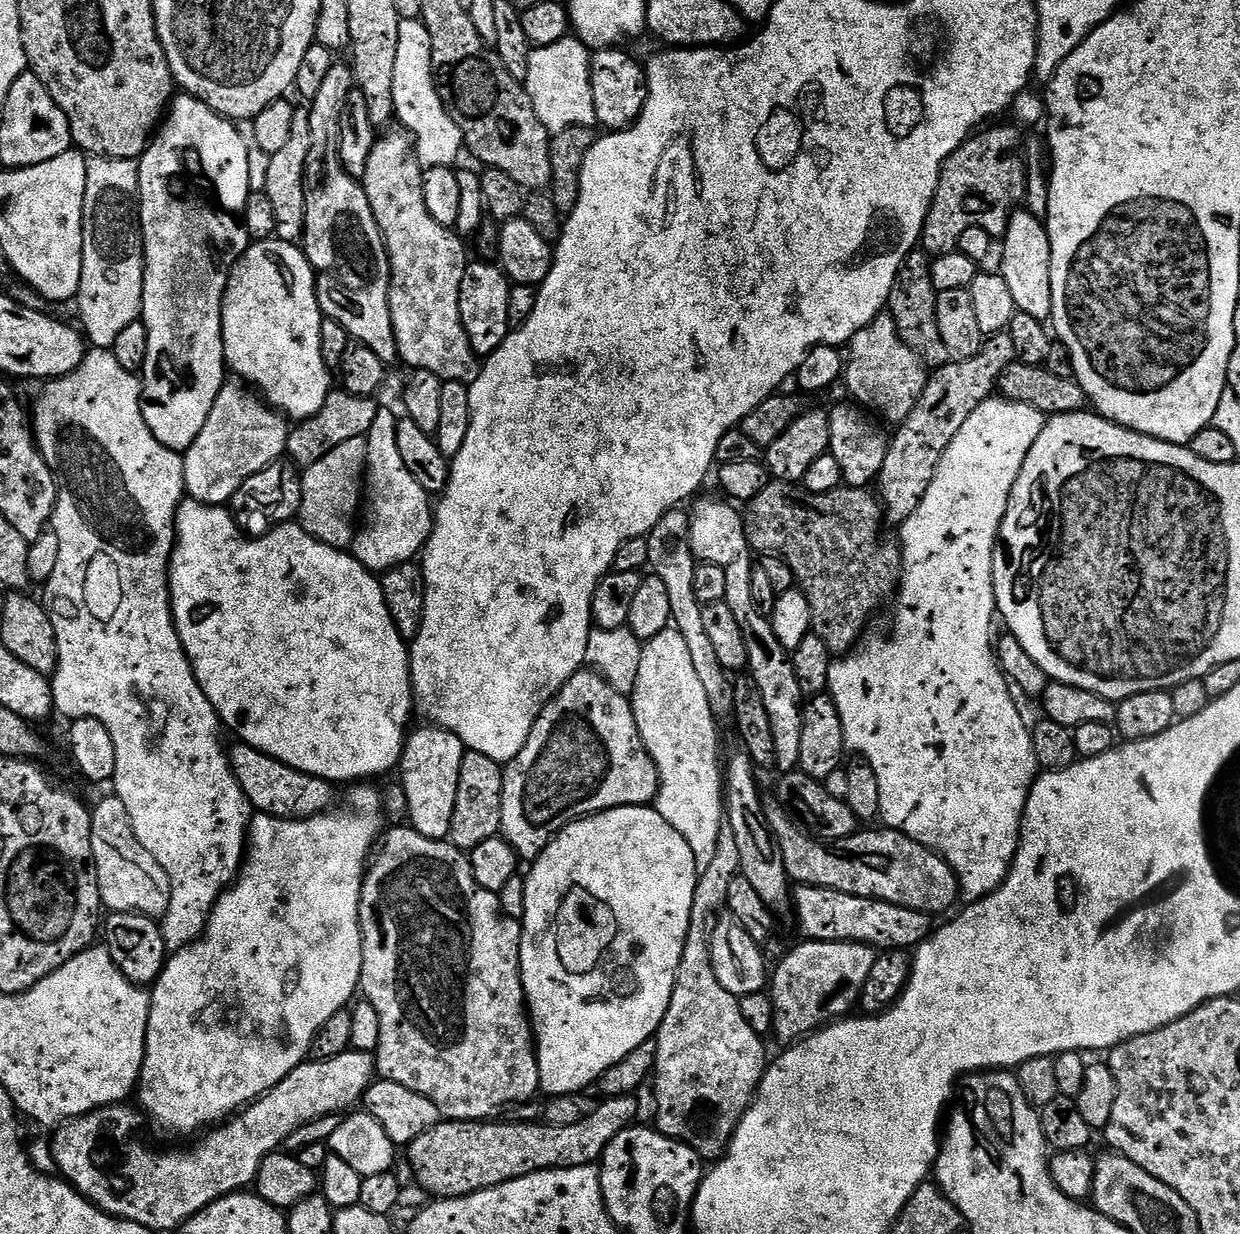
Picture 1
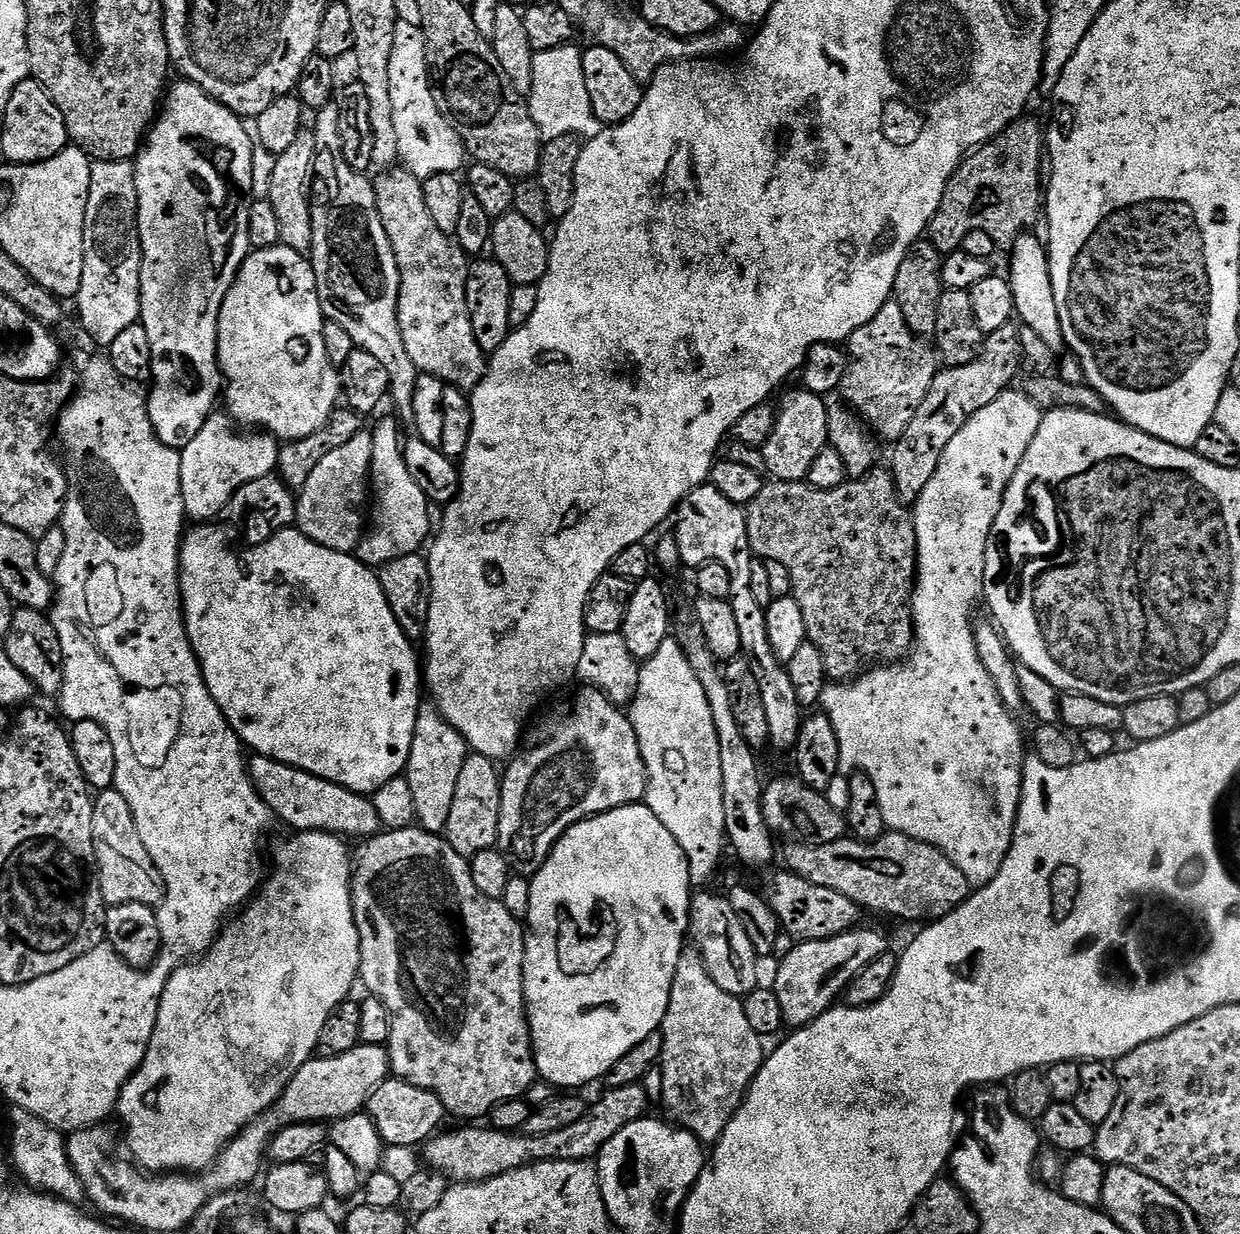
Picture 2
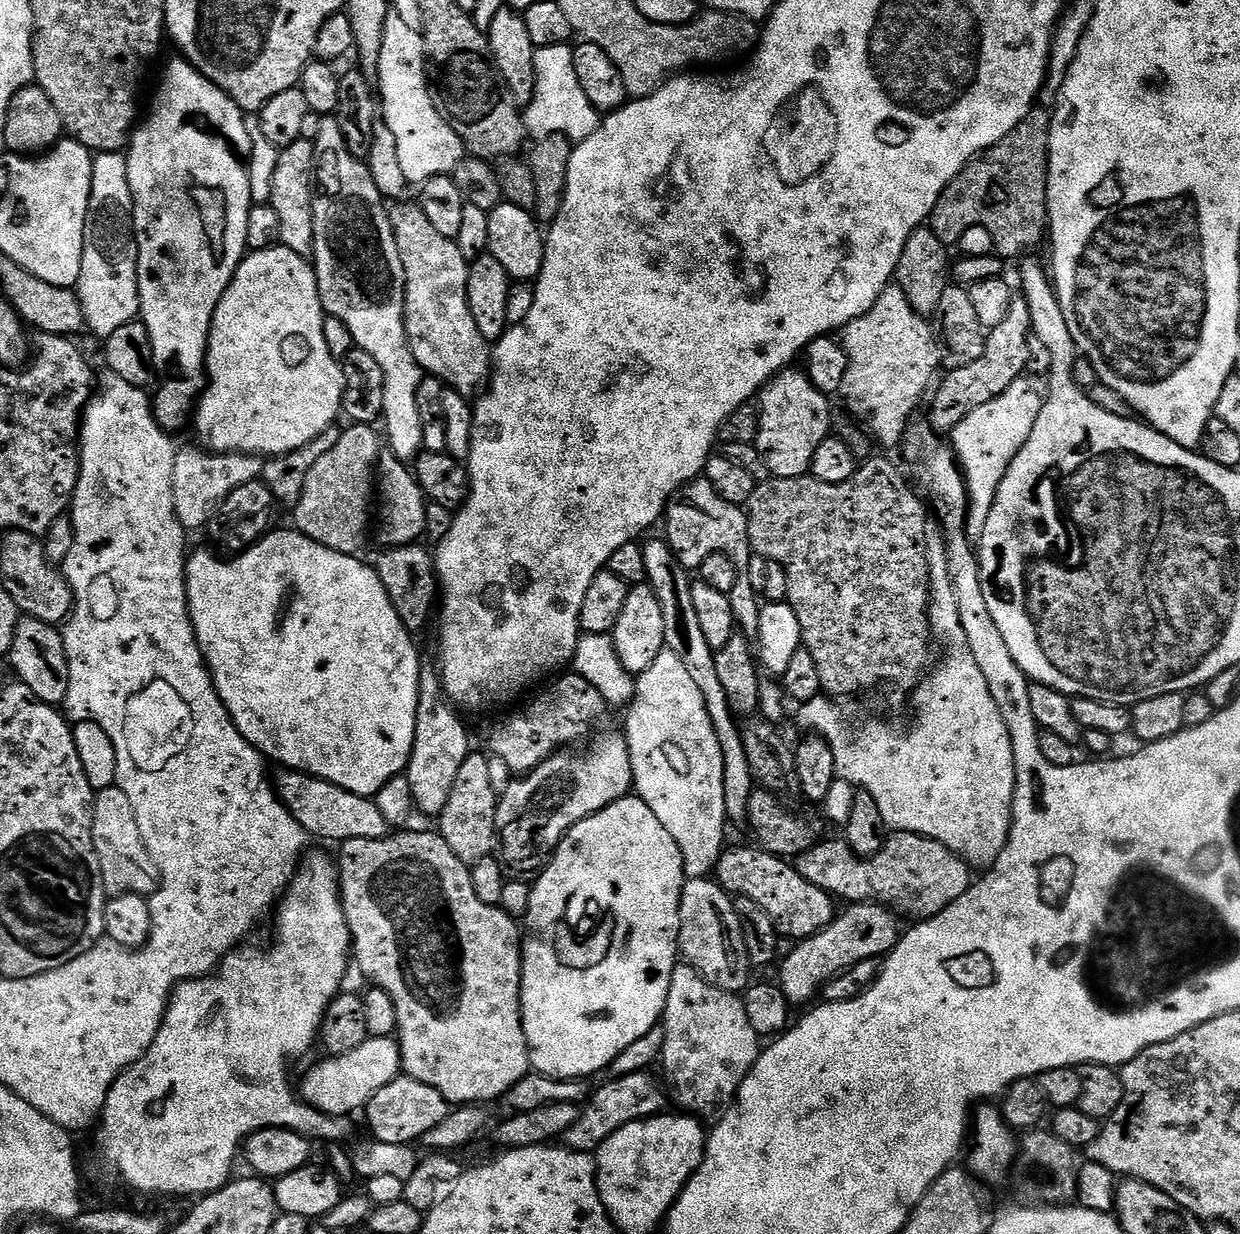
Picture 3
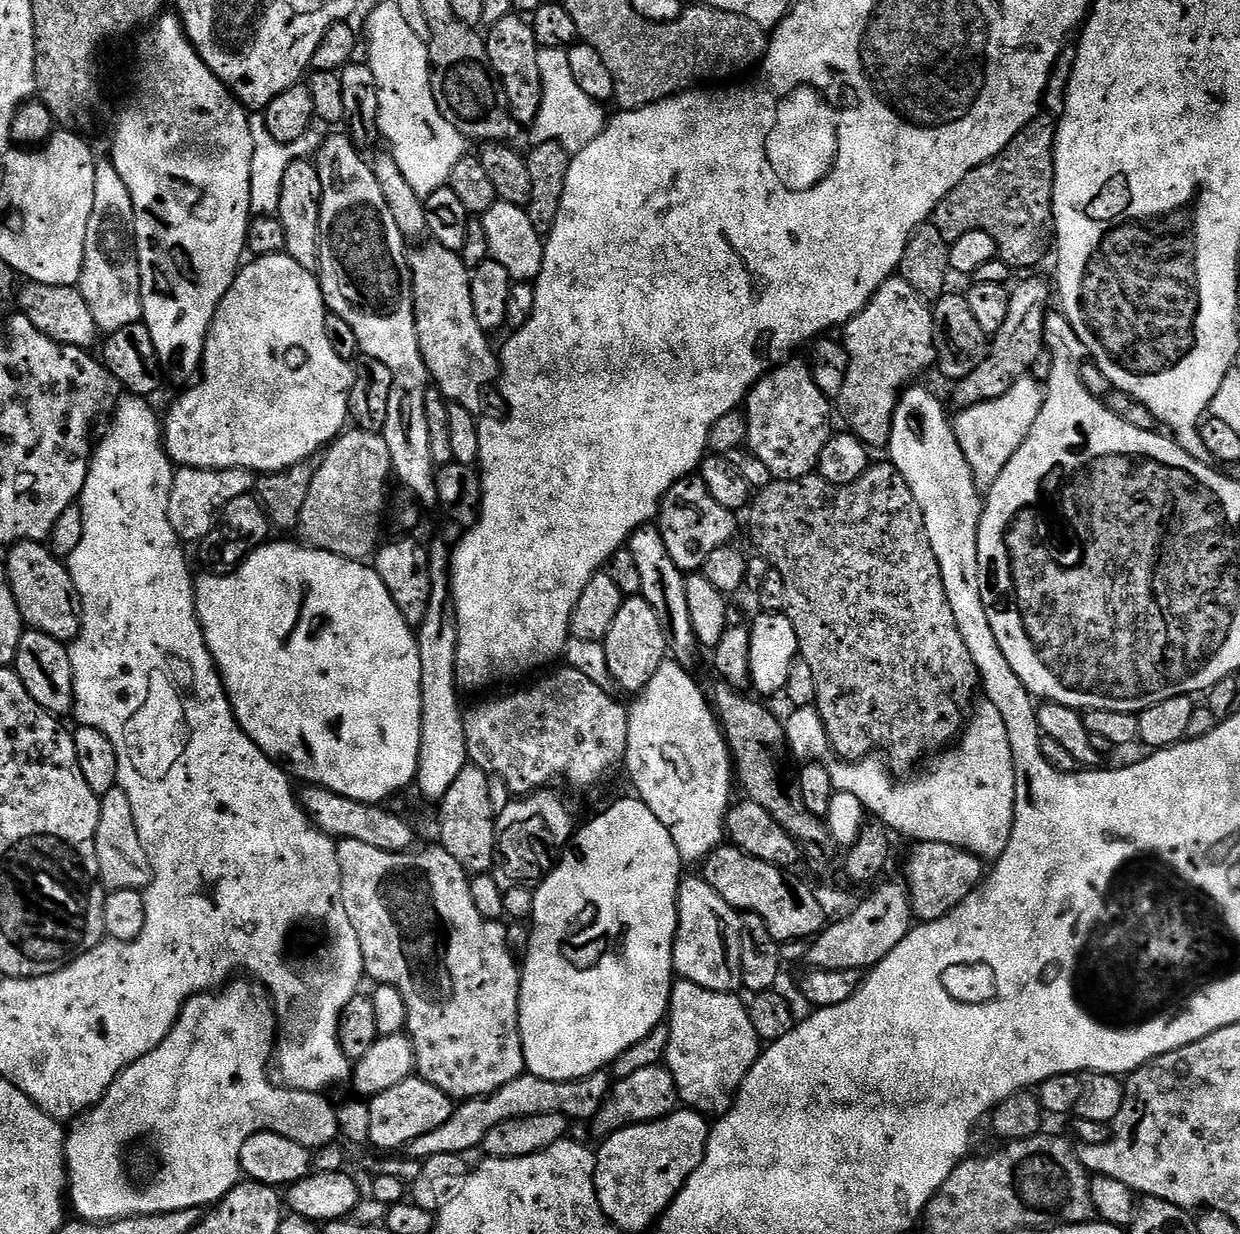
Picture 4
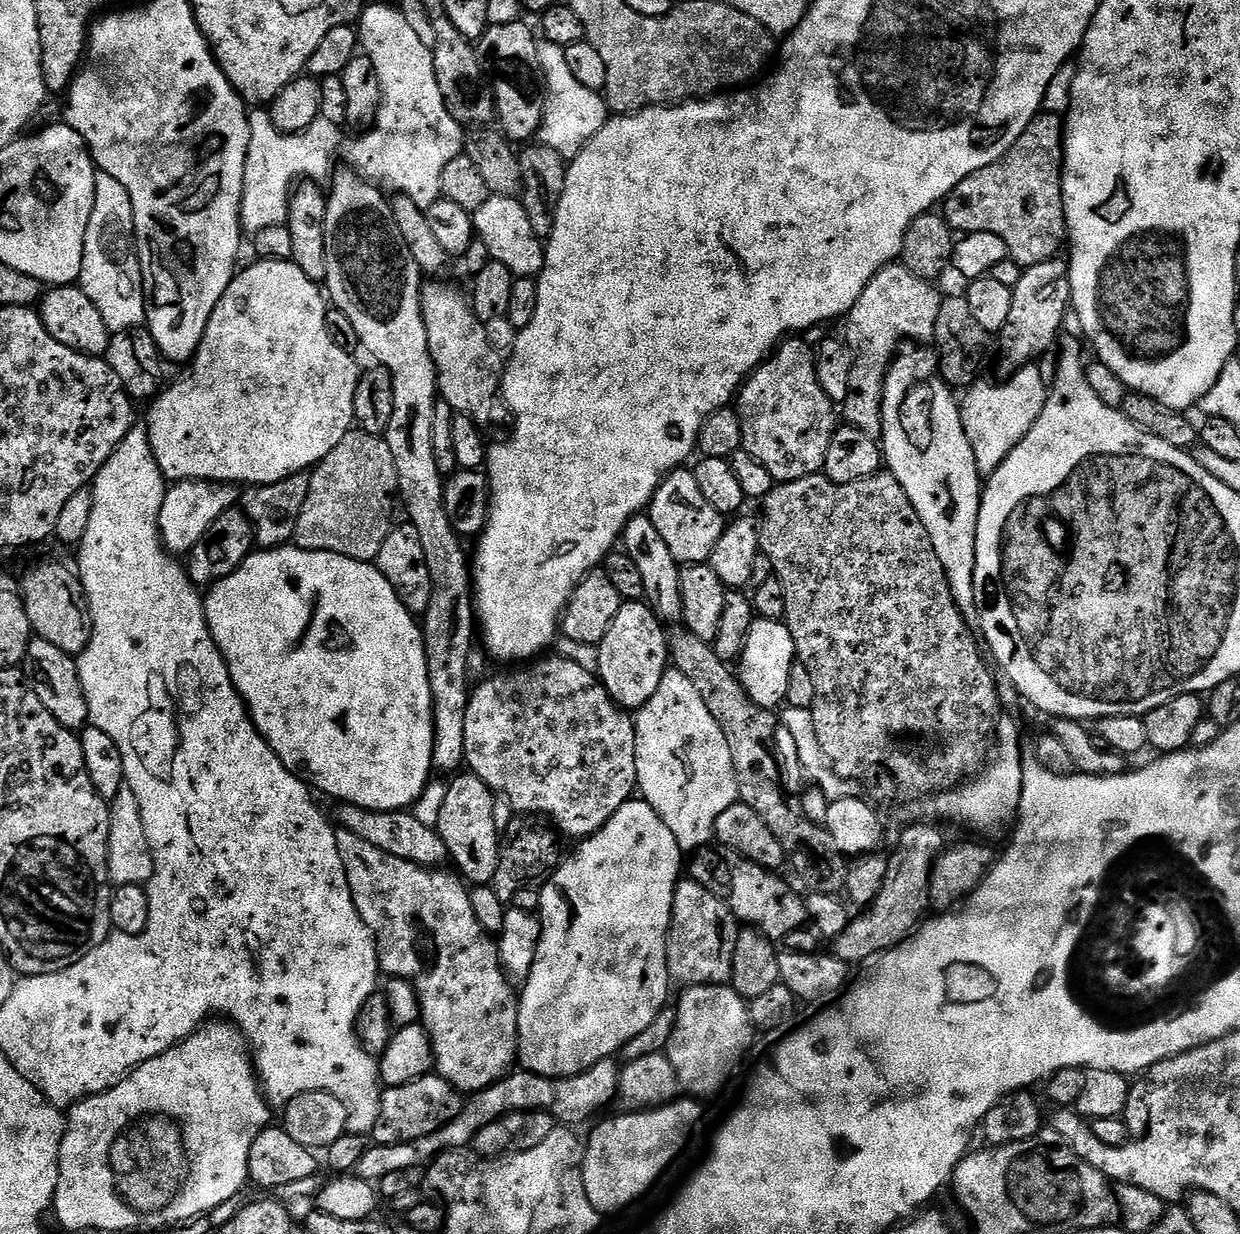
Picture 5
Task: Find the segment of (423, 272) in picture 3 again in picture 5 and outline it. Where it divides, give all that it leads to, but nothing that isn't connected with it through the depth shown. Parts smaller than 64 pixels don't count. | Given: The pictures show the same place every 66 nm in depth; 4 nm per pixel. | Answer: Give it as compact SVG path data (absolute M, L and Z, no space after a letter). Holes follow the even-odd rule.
M425 283L420 290L422 318L426 322L426 334L430 346L430 358L436 367L436 387L442 399L452 408L453 413L468 416L484 426L492 416L492 403L502 392L502 381L506 371L505 357L500 357L498 349L492 345L490 337L484 333L485 321L479 320L472 312L471 303L452 284Z

